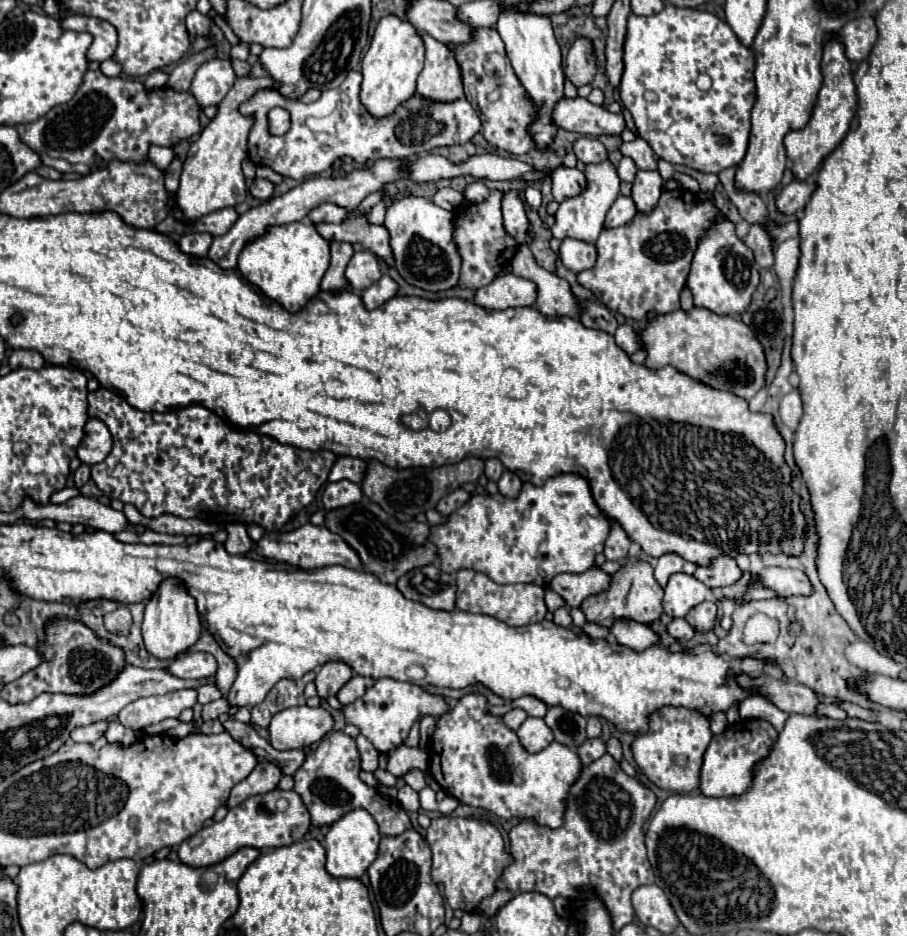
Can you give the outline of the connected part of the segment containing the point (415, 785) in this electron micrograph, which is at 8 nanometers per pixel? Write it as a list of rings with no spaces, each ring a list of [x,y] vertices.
[[[414,769],[414,771],[410,771],[408,775],[404,775],[402,777],[414,791],[422,791],[424,787],[426,787],[426,779],[424,779],[424,773],[422,771],[418,771],[418,769]]]

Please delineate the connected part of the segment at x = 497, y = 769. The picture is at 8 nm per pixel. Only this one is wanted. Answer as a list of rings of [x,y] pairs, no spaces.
[[[470,693],[440,717],[430,747],[430,773],[448,795],[464,805],[488,809],[506,821],[534,817],[538,825],[558,829],[566,793],[578,781],[582,763],[572,749],[556,741],[536,755],[526,753],[516,733],[486,711],[486,697]]]

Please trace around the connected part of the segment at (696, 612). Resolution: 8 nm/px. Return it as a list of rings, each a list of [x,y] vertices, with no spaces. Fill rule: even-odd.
[[[704,601],[704,603],[696,605],[686,615],[686,621],[696,629],[696,633],[712,631],[714,625],[716,625],[716,619],[718,619],[718,607],[716,607],[716,603],[710,603],[710,601]]]

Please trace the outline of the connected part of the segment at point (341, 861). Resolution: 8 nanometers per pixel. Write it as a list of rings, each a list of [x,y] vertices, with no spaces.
[[[356,809],[340,817],[336,823],[330,825],[326,833],[326,871],[332,877],[348,877],[348,879],[360,879],[368,867],[378,857],[378,845],[380,845],[380,831],[372,815],[364,809]]]

